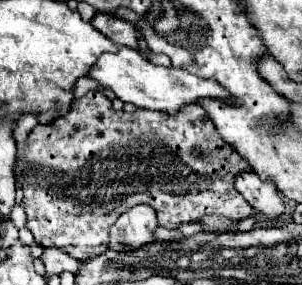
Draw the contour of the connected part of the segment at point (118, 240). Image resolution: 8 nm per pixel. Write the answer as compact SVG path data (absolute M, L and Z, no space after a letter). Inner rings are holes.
M137 205L125 211L109 231L109 249L123 253L123 251L137 251L145 245L157 241L155 237L157 217L149 205ZM123 245L127 249L117 249Z

